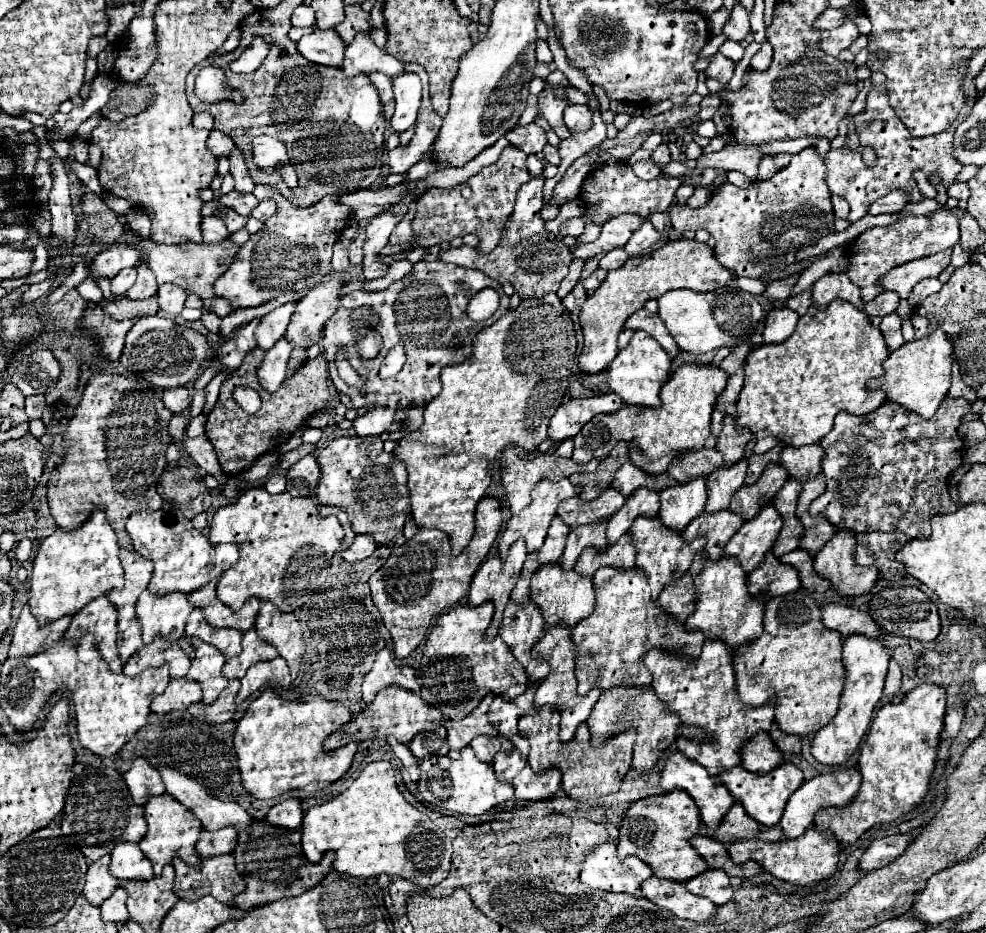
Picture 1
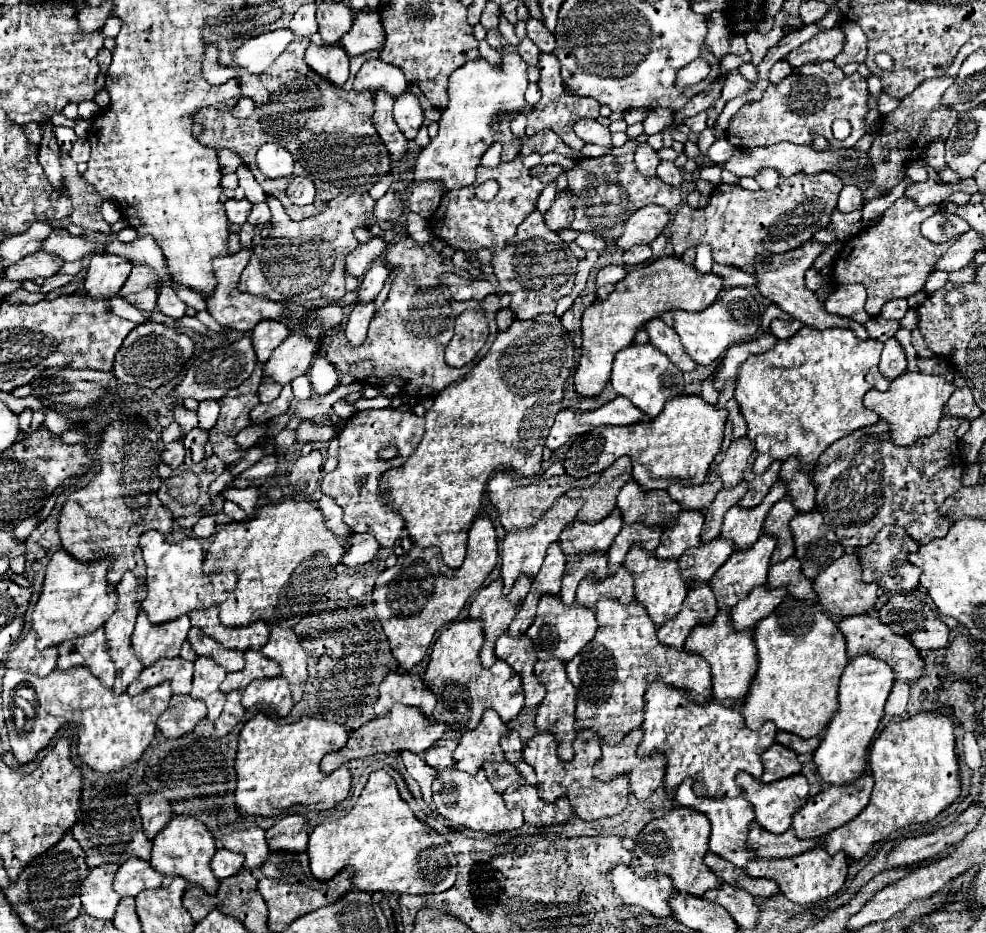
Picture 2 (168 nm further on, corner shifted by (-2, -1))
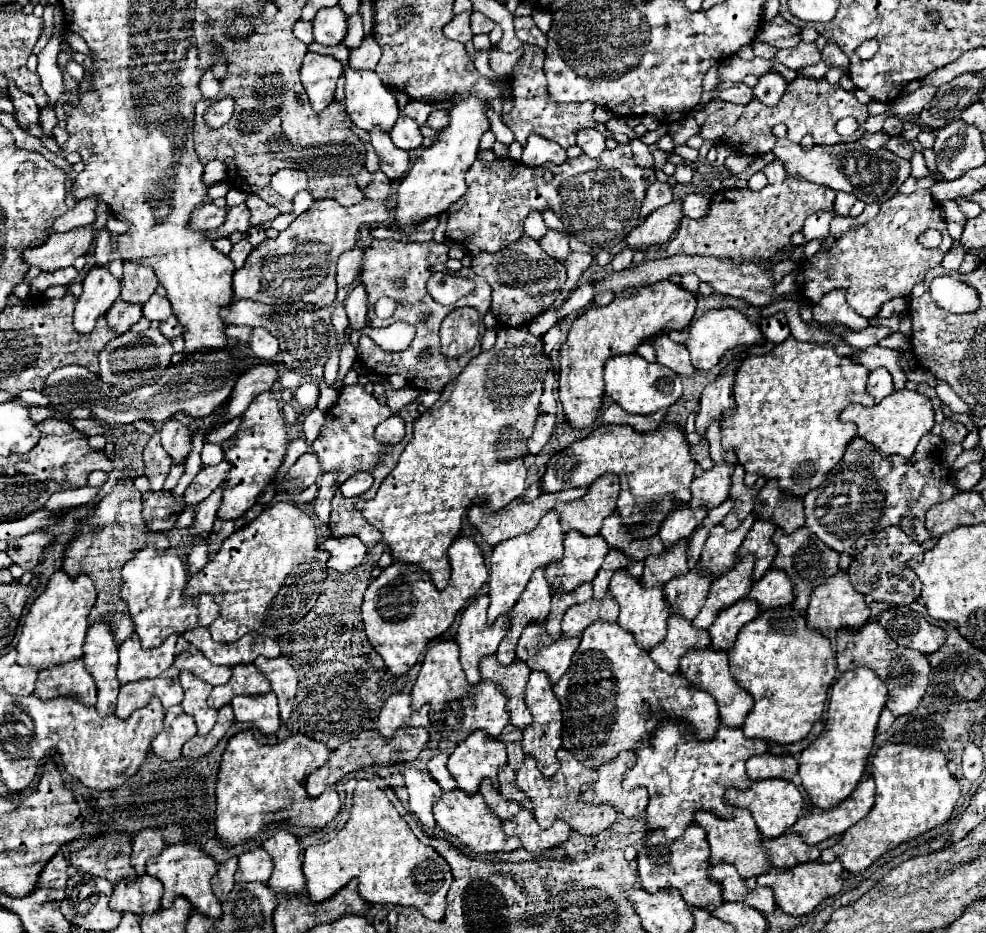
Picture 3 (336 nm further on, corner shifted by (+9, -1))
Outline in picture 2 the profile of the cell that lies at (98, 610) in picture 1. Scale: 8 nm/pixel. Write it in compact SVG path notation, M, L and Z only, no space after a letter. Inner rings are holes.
M103 627L97 629L95 633L75 637L59 647L57 669L71 669L71 667L87 667L105 687L113 687L115 667L109 657Z

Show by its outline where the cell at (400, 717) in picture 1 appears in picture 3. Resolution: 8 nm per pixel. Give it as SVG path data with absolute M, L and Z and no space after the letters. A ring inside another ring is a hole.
M400 727L396 729L396 733L390 737L390 741L380 735L380 731L370 729L370 731L362 731L356 739L346 741L344 745L340 745L336 751L330 753L328 761L324 767L316 769L312 775L308 775L306 779L306 791L310 797L320 795L328 785L344 779L350 771L356 771L360 767L368 767L368 765L392 765L392 763L410 763L418 757L418 753L426 747L428 743L428 731L426 729L416 729L416 727Z

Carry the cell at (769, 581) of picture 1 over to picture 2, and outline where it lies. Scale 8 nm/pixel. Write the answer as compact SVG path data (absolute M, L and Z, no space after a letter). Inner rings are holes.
M765 585L753 589L731 609L731 623L735 631L753 629L759 619L771 615L771 611L785 599L785 595L785 589L767 589Z

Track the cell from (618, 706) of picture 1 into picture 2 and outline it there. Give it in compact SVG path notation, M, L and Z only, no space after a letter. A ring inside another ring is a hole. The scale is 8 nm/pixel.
M635 729L635 731L631 731L619 745L609 747L607 743L603 743L603 745L601 745L603 757L601 757L601 761L595 765L593 777L599 779L599 781L611 781L611 779L615 779L615 777L619 777L619 775L627 775L627 777L629 777L629 793L635 795L639 801L645 801L645 799L649 799L649 797L653 795L653 791L655 791L657 787L661 787L661 783L663 783L663 775L665 775L665 767L663 767L663 765L665 765L665 759L663 759L663 755L657 755L657 753L655 753L653 757L641 759L641 757L637 755L637 747L639 747L641 739L643 739L643 731L641 731L641 729Z

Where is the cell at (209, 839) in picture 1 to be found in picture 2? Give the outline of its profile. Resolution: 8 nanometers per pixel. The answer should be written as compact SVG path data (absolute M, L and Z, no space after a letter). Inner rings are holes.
M219 849L213 857L213 873L219 881L227 879L229 875L235 875L241 867L243 867L243 861L245 857L241 853L233 853L233 851L227 851L227 849Z

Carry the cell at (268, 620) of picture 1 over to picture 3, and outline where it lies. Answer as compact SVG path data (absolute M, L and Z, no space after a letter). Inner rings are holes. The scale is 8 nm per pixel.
M278 655L278 657L258 657L254 663L260 671L264 671L264 675L268 677L272 691L278 697L278 707L280 707L280 719L286 723L292 711L292 699L296 695L296 685L298 685L298 677L294 667L290 665L288 657Z

